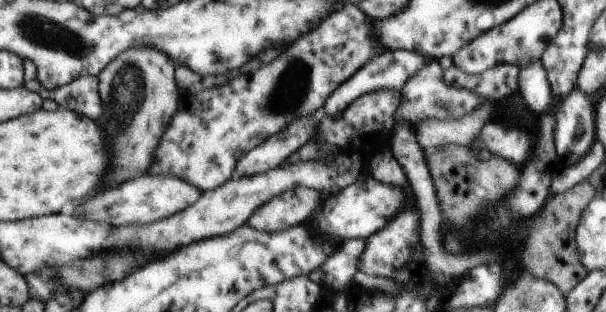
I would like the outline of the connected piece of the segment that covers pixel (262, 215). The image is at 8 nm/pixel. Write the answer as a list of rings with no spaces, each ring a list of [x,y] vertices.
[[[312,188],[295,189],[293,192],[284,192],[281,196],[270,200],[264,207],[257,209],[252,218],[248,221],[248,225],[252,229],[266,232],[276,233],[290,229],[297,224],[305,223],[312,219],[312,214],[322,205],[322,195]]]

